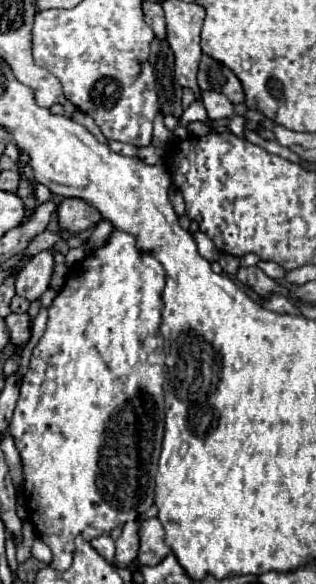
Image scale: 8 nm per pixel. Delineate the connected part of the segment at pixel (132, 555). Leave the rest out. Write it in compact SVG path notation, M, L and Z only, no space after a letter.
M130 521L122 527L122 535L116 541L116 561L122 567L128 567L138 555L138 527L140 521Z

